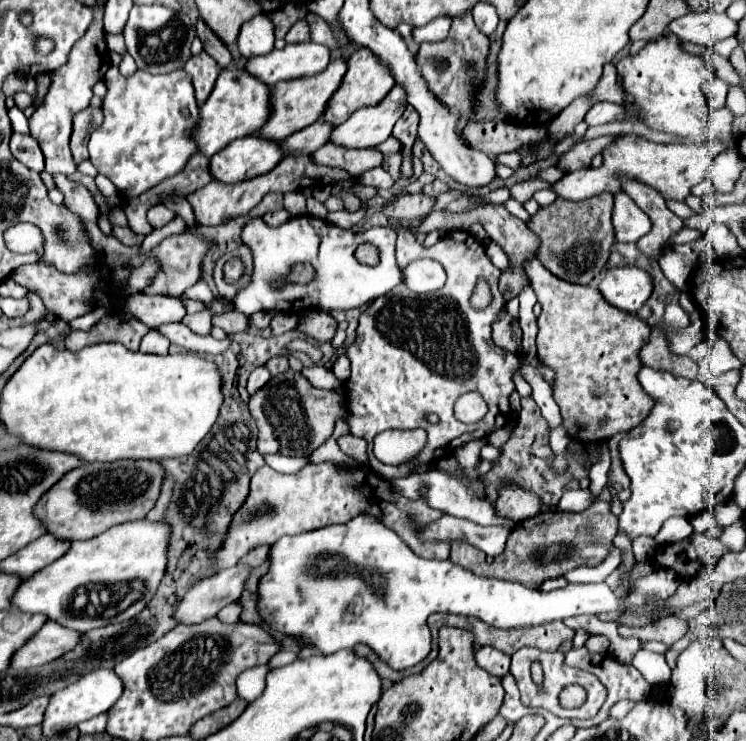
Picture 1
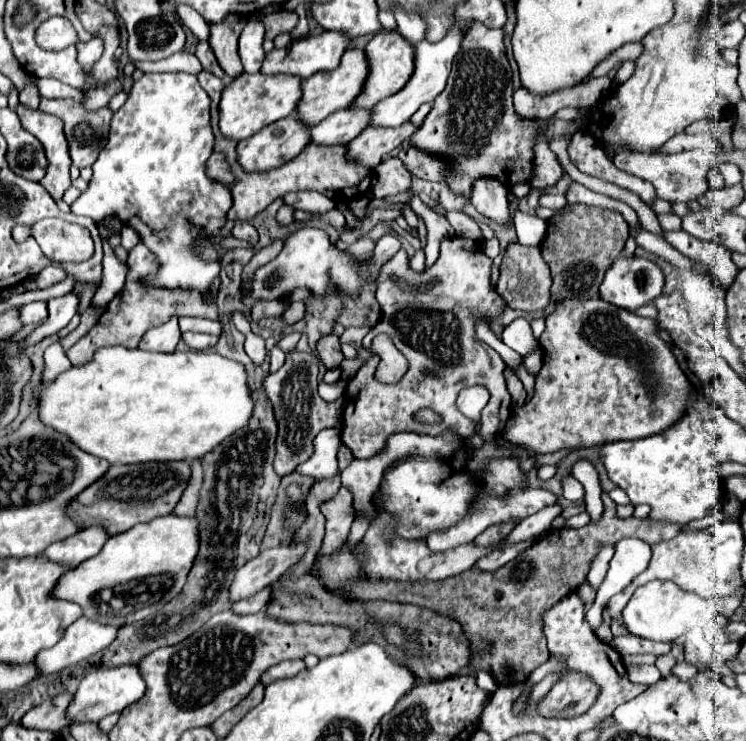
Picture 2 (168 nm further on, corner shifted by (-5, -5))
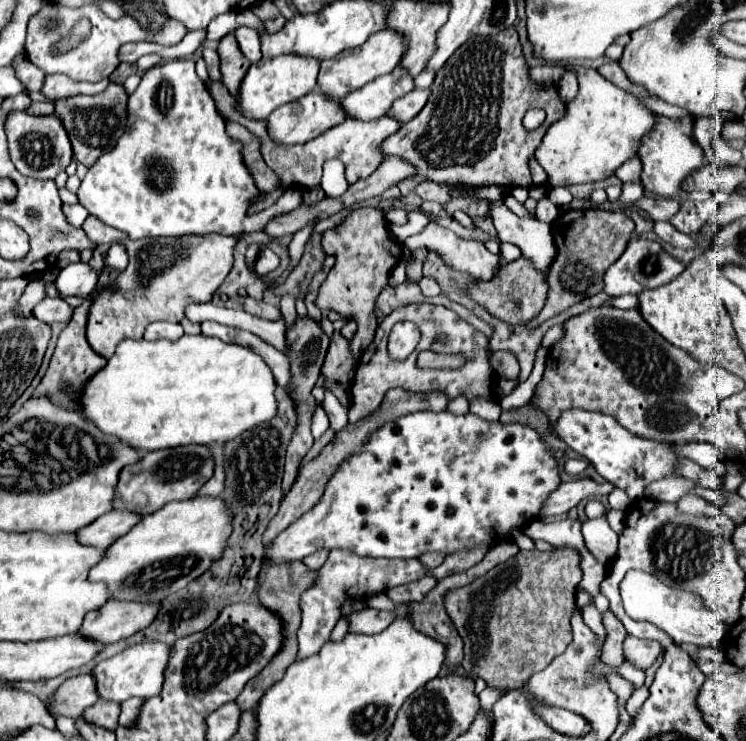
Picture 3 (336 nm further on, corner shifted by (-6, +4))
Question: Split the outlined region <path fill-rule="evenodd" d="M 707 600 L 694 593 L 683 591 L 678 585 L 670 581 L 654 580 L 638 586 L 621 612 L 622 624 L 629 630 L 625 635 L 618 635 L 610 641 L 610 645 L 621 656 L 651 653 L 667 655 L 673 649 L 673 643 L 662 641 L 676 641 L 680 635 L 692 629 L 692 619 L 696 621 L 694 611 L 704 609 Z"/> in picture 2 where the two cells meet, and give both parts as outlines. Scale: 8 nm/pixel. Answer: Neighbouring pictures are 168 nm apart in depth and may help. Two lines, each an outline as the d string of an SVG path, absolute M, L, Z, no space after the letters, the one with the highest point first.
M654 580L638 586L621 612L622 624L630 634L638 638L650 639L654 642L676 641L680 635L692 629L692 619L696 621L694 611L704 609L707 600L694 593L683 591L670 581Z
M630 634L618 635L610 641L610 645L618 652L621 656L623 655L639 655L640 653L651 653L655 655L667 655L673 649L673 643L667 642L654 642L650 639L638 638L638 635Z

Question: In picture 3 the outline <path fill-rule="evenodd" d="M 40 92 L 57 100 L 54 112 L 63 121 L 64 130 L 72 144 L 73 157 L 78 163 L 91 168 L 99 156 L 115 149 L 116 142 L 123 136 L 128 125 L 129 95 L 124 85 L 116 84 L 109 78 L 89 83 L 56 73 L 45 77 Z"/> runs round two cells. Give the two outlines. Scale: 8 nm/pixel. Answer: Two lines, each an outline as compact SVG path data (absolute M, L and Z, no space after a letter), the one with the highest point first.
M61 73L51 74L45 77L45 83L40 92L50 99L60 100L78 95L94 95L101 92L109 83L109 78L99 82L86 82L73 80L73 78Z
M110 82L97 94L57 100L54 112L63 121L64 130L72 144L73 157L78 163L91 168L99 156L115 149L116 142L123 136L128 125L128 98L124 85Z

